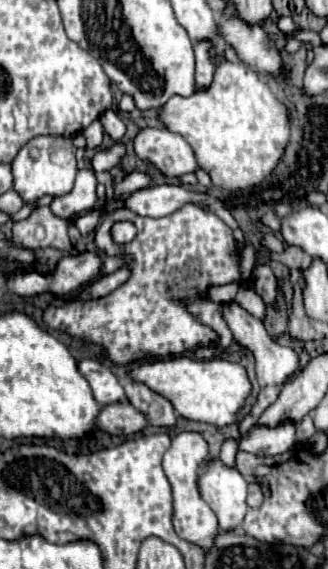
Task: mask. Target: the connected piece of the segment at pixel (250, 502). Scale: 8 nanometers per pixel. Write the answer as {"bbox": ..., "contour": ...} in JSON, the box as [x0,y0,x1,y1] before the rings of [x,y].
{"bbox":[246,483,264,507],"contour":[[[252,483],[248,485],[248,497],[246,497],[246,505],[248,507],[260,507],[264,501],[264,493],[262,493],[262,487]]]}

